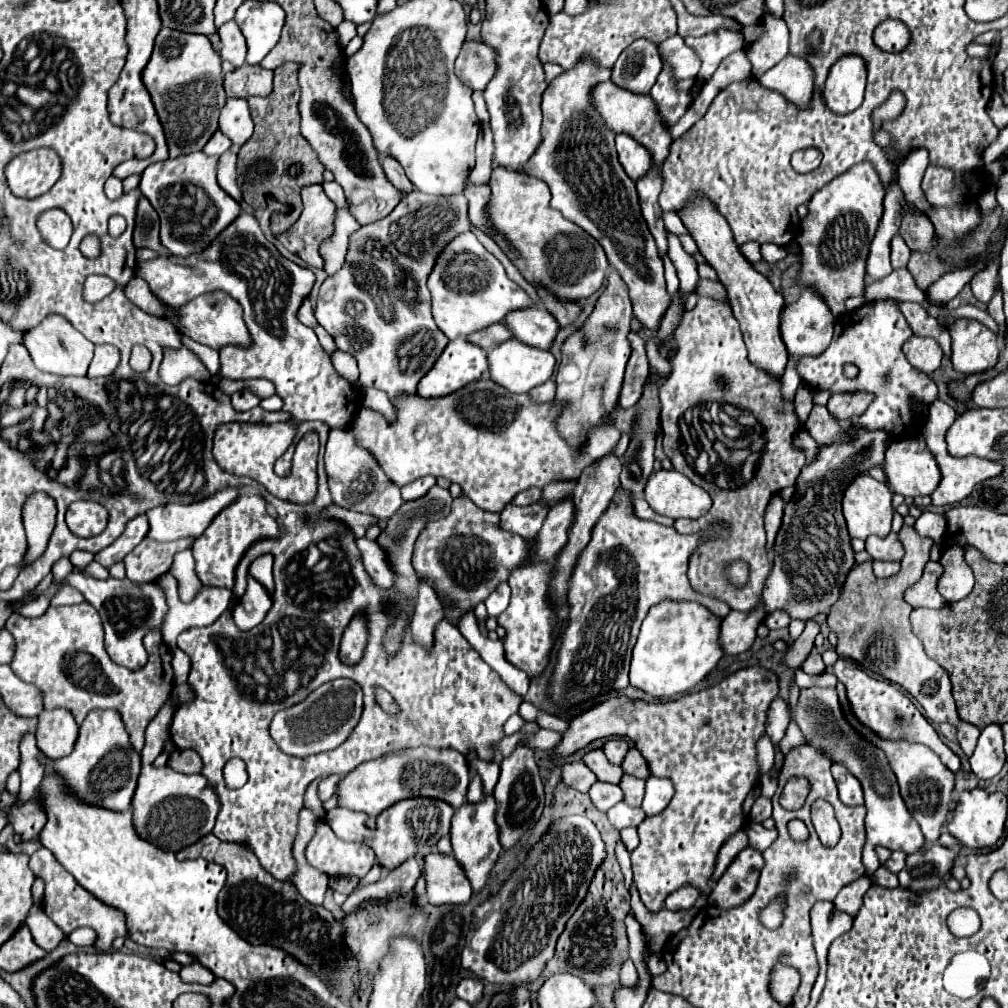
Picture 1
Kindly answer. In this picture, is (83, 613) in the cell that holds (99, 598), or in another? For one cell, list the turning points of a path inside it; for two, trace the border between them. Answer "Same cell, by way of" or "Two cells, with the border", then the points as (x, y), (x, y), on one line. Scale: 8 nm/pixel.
Two cells, with the border (85, 601), (89, 602), (101, 614), (105, 632), (105, 649), (108, 656), (116, 664), (128, 668), (128, 670), (138, 671), (142, 668)

